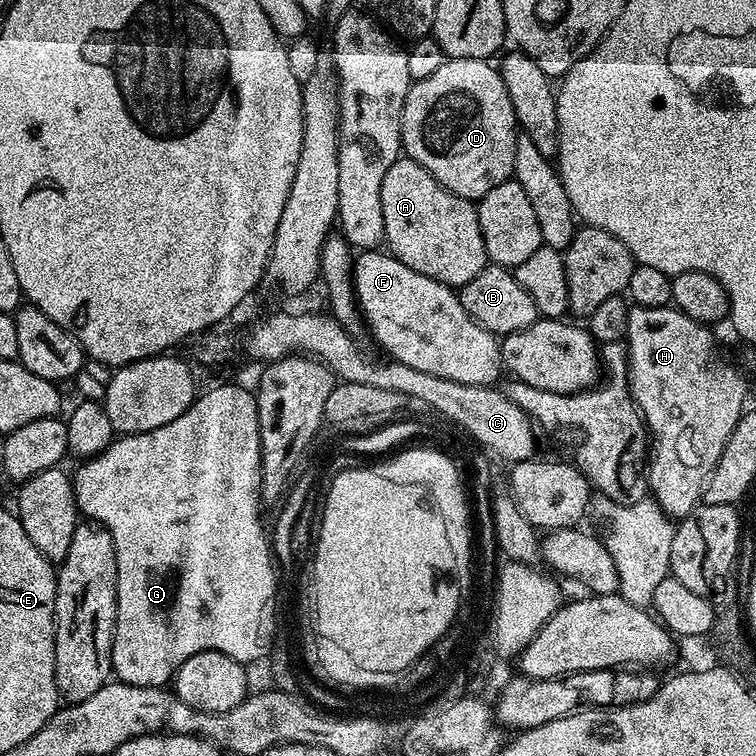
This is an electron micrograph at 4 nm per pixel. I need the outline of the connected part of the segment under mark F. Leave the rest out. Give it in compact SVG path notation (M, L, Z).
M364 250L355 257L355 268L352 271L355 284L356 300L363 313L363 321L367 331L389 352L393 361L414 367L424 368L424 340L488 340L488 332L466 310L462 310L459 295L434 278L426 278L426 274L418 274L418 270L410 270L396 256L384 250Z

